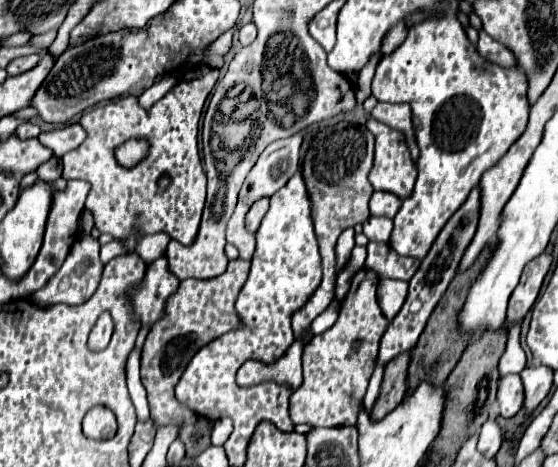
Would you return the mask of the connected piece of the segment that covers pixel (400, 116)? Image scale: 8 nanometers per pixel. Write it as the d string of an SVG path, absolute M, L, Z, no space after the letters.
M379 102L373 112L373 118L377 118L379 122L399 130L405 134L406 143L413 160L419 158L420 150L415 138L415 130L412 123L412 114L409 104L391 104L391 102Z

